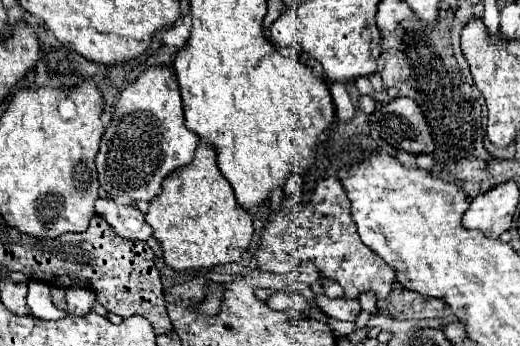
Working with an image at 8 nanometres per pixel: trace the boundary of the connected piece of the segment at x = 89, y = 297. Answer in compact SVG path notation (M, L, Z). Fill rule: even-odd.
M68 288L66 290L66 304L70 316L86 316L92 312L92 306L96 302L94 292L86 288Z

